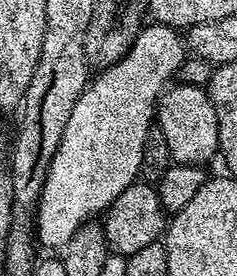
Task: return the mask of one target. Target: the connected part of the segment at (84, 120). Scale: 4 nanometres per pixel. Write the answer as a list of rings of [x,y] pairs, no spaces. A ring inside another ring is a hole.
[[[153,22],[152,27],[148,26],[141,26],[126,57],[103,68],[97,74],[100,76],[97,79],[95,76],[85,87],[74,109],[70,109],[70,121],[66,121],[62,141],[58,141],[58,149],[50,161],[40,199],[36,202],[34,235],[41,248],[63,249],[83,223],[103,216],[118,193],[137,182],[144,146],[147,145],[147,131],[154,126],[154,108],[162,92],[169,86],[168,78],[175,76],[186,62],[185,40],[177,28],[165,27],[158,22]]]

